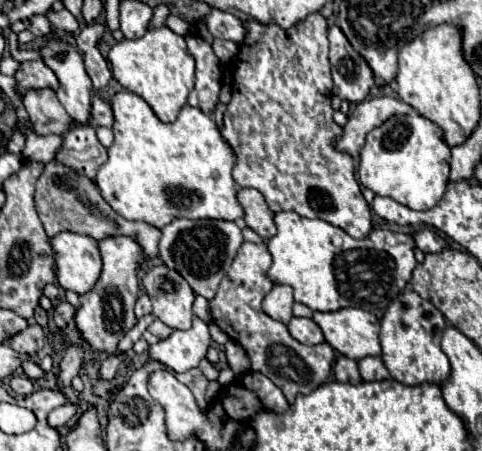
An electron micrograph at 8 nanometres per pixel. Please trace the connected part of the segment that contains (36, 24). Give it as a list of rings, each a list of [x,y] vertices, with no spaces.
[[[30,16],[28,18],[28,30],[34,36],[46,36],[48,32],[52,32],[52,24],[48,22],[46,16]]]

